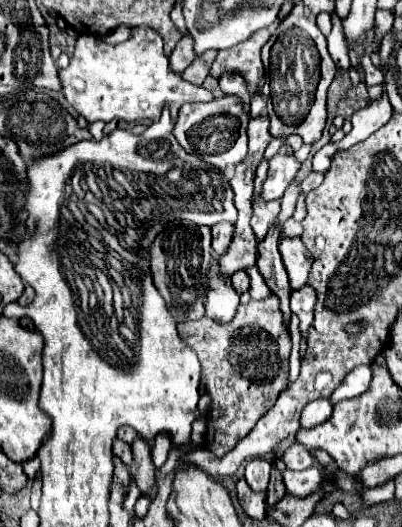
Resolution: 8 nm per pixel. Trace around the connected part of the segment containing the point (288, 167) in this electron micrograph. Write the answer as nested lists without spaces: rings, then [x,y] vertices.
[[[275,155],[269,161],[269,175],[263,183],[263,189],[259,193],[259,197],[263,201],[273,201],[273,199],[281,199],[287,185],[293,181],[293,177],[297,175],[301,163],[293,157],[293,155]]]

